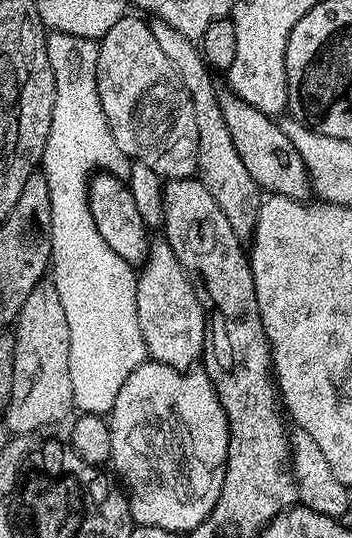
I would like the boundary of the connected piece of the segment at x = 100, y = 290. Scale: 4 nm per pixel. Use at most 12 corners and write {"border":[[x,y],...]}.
{"border":[[50,32],[40,168],[62,263],[74,408],[105,417],[146,363],[135,269],[92,174],[125,177],[99,41]]}

